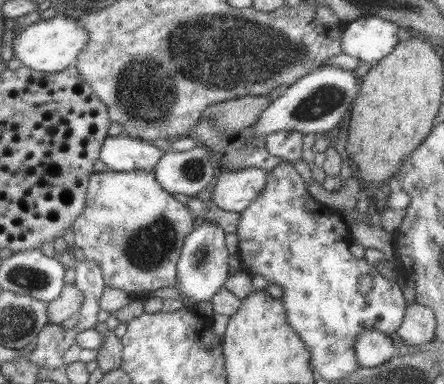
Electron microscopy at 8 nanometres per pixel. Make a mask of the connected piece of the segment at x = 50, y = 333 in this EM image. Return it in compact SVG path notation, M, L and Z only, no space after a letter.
M47 324L34 341L35 347L28 353L27 360L40 368L64 368L69 362L91 362L97 355L97 350L85 350L71 344L69 330L58 325Z

